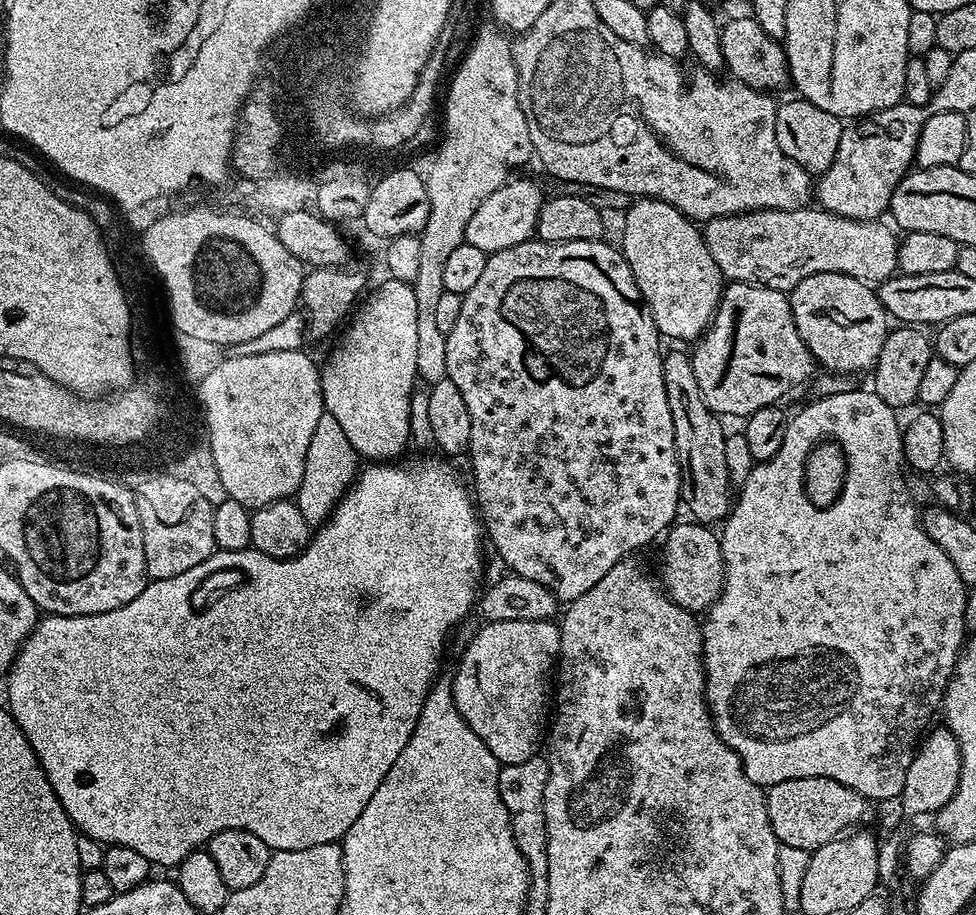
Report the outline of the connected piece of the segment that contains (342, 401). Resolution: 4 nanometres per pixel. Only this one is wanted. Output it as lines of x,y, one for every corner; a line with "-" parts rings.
384,278
370,292
363,297
364,305
362,300
355,309
356,321
343,329
340,348
334,349
322,364
320,385
324,391
324,411
334,414
357,457
364,459
365,456
368,462
392,462
397,459
395,456
403,454
412,436
412,387
418,384
418,301
411,283
406,280

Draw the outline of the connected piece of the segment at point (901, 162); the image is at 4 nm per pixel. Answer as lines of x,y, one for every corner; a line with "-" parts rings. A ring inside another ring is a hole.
901,102
886,110
869,113
847,125
834,162
819,175
814,194
817,203
835,216
851,220
879,221
889,211
893,192
915,161
921,126
931,116
925,105
-
854,124
854,125
852,125

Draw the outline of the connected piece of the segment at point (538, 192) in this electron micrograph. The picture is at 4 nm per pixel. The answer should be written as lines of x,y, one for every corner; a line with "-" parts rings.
509,179
507,184
494,190
494,194
490,194
490,198
486,198
486,202
482,202
478,210
474,210
466,226
465,244
478,246
478,250
491,254
510,246
518,246
536,236
536,223
544,206
546,193
532,180
516,179

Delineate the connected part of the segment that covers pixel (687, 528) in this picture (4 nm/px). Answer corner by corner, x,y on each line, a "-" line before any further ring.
699,522
691,523
677,523
667,533
663,541
664,565
661,566
660,572
664,575
662,587
675,604
690,613
703,614
720,596
724,585
724,559
719,535
715,531
712,533
711,527

